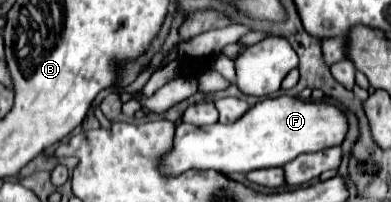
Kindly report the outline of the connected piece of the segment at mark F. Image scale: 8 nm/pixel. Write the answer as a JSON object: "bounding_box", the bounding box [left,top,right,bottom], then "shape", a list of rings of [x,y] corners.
{"bounding_box":[161,95,347,175],"shape":[[[289,95],[263,99],[255,107],[251,107],[239,121],[229,125],[177,125],[173,151],[161,159],[161,171],[165,175],[173,175],[173,169],[177,173],[183,173],[187,169],[215,169],[227,175],[249,173],[251,169],[263,167],[283,167],[297,155],[341,145],[345,141],[347,127],[347,115],[331,103],[301,101]]]}

